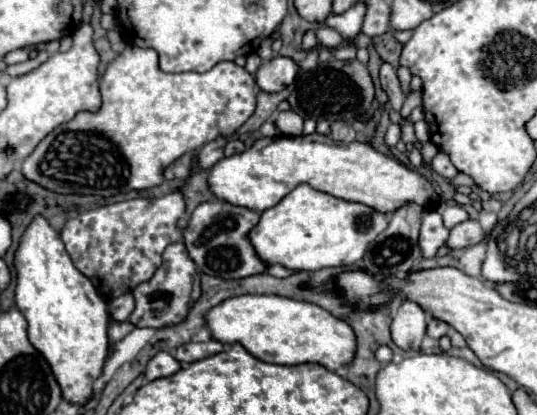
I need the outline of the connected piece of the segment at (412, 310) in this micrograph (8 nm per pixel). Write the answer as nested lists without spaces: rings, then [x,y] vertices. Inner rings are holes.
[[[404,299],[392,319],[392,339],[400,349],[418,351],[426,335],[426,311],[414,301]]]

